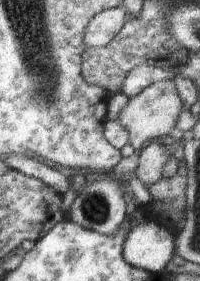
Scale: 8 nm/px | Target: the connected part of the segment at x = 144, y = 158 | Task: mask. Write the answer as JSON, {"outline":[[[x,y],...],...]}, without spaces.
{"outline":[[[164,140],[151,141],[143,148],[136,173],[147,188],[163,177],[163,167],[171,155]]]}

